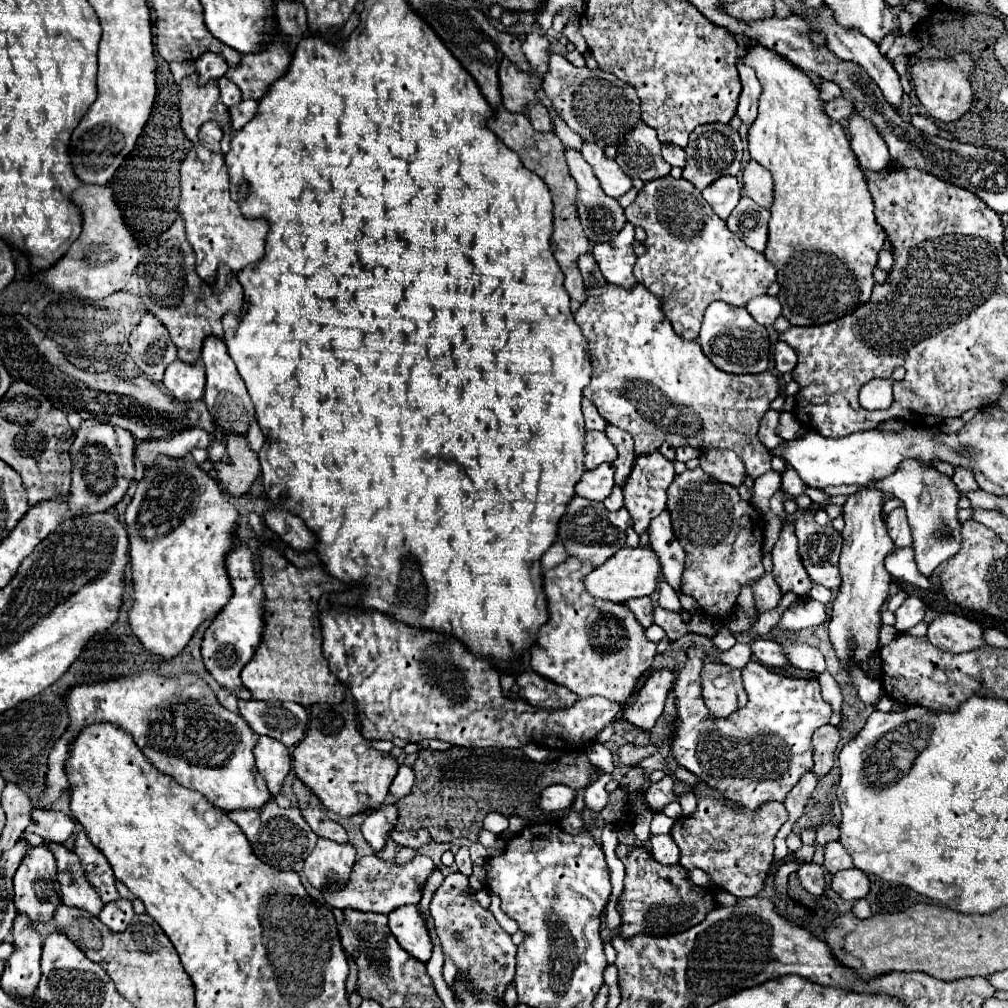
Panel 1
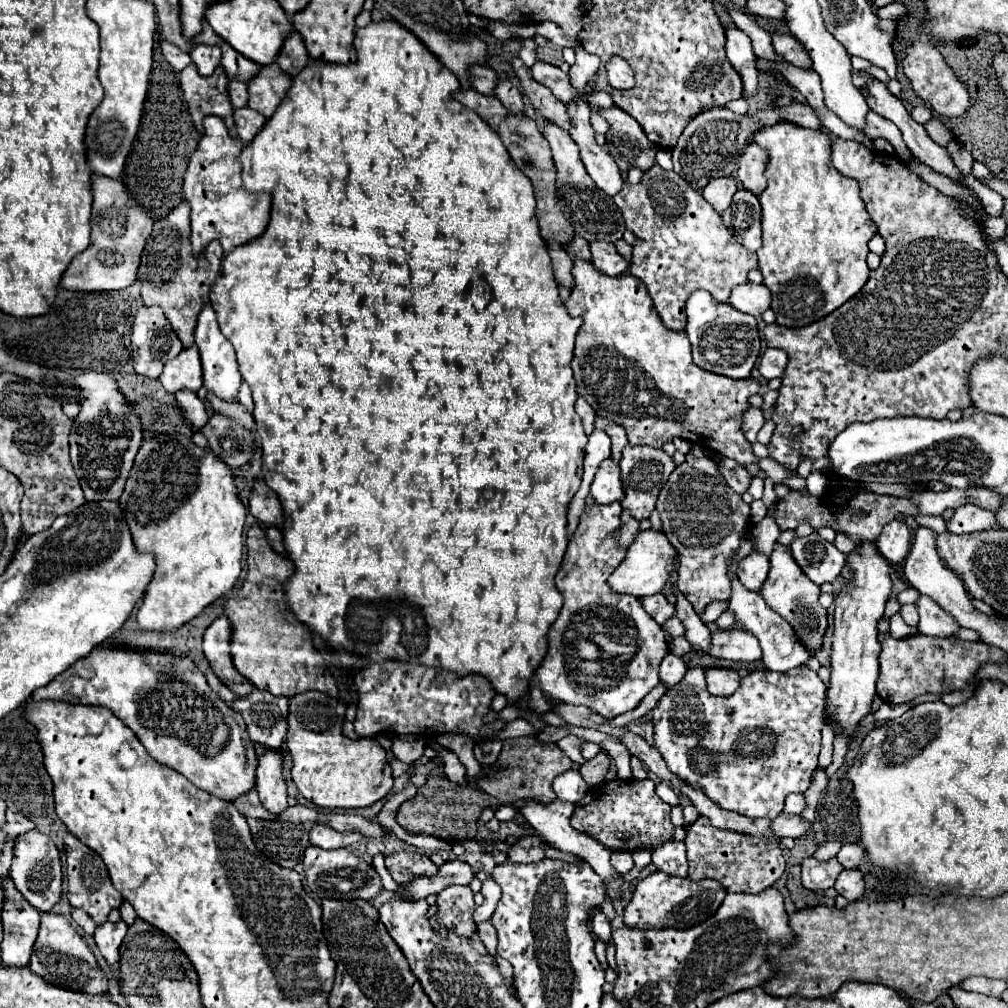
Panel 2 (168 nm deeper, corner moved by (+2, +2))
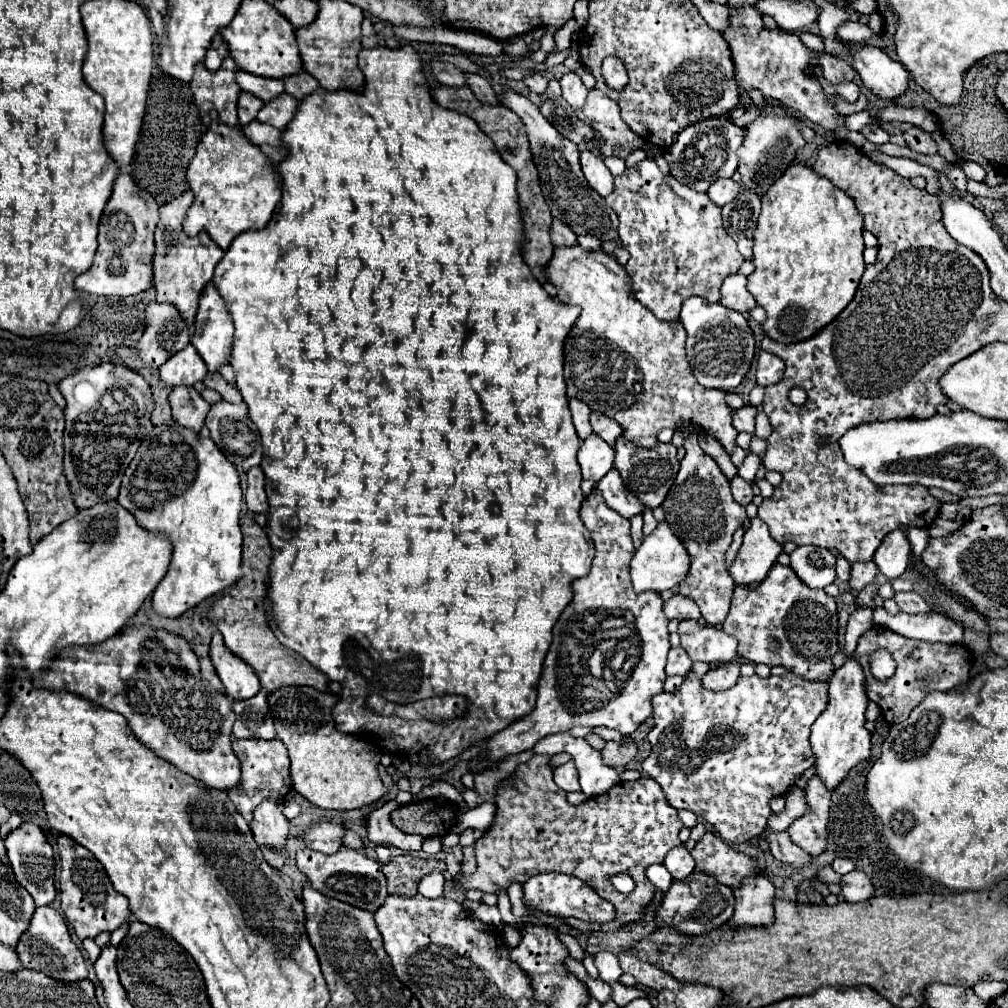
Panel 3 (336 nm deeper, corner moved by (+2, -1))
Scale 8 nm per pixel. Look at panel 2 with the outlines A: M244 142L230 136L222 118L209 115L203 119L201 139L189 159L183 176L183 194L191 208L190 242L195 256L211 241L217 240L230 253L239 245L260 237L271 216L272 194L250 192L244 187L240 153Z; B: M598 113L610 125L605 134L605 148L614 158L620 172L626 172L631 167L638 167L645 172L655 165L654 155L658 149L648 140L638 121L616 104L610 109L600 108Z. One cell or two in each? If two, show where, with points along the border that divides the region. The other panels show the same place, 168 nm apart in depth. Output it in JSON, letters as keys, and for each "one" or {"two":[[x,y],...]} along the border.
{"A":"one","B":"one"}

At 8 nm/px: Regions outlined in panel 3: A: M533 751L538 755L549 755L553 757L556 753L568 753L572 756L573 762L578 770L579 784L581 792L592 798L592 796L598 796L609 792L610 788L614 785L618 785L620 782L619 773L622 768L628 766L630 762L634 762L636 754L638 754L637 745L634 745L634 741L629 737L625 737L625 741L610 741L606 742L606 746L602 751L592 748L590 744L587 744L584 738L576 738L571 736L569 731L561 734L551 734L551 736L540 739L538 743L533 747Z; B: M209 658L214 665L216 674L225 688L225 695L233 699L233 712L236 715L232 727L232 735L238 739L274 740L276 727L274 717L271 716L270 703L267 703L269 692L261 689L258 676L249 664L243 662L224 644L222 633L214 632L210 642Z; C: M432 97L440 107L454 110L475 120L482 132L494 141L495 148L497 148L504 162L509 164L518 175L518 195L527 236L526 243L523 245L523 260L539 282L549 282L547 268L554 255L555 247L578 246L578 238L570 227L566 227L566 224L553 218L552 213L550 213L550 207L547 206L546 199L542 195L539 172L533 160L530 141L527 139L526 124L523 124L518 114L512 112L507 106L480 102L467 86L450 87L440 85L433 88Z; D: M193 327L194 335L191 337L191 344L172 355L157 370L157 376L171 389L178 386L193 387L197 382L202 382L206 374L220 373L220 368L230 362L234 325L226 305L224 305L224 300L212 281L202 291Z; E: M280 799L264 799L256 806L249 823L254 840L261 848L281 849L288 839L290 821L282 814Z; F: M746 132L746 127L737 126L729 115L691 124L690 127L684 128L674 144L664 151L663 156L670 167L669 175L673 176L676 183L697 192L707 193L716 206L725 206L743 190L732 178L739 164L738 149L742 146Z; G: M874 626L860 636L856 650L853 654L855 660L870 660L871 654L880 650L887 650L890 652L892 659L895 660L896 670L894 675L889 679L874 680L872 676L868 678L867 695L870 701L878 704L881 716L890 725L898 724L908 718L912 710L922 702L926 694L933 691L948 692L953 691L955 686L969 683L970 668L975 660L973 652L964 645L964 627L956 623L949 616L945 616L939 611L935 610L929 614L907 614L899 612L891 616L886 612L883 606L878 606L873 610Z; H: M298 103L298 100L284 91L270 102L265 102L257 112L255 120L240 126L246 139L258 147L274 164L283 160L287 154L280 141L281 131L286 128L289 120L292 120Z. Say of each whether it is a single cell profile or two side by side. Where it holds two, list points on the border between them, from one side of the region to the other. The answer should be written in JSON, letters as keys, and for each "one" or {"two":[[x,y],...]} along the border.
{"A":{"two":[[600,751],[601,759],[606,764],[619,770]]},"B":{"two":[[261,689],[252,697],[233,701]]},"C":{"two":[[554,218],[549,230],[550,239],[554,247]]},"D":{"two":[[191,344],[201,358],[209,372]]},"E":"one","F":{"two":[[731,179],[729,177],[718,177],[707,188],[707,192]]},"G":{"two":[[874,625],[883,625],[911,639],[954,642],[963,645]]},"H":{"two":[[255,119],[269,123],[280,131]]}}

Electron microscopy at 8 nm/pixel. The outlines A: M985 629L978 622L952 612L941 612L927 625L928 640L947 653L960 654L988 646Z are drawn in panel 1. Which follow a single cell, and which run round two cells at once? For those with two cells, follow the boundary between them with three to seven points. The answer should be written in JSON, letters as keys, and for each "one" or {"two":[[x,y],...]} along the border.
{"A":"one"}

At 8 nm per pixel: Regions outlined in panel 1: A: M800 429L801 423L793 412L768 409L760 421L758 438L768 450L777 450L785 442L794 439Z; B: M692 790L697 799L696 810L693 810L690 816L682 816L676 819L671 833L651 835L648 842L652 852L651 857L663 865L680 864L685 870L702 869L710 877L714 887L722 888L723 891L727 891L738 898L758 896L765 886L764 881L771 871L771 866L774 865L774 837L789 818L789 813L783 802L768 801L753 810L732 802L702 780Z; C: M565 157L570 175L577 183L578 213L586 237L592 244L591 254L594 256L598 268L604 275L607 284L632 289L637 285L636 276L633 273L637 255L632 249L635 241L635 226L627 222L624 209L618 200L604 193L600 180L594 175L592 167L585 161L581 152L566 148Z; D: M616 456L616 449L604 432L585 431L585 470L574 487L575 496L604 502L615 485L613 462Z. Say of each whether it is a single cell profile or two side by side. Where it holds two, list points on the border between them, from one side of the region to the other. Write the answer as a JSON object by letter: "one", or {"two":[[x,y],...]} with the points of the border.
{"A":{"two":[[780,412],[779,422],[775,431],[785,441]]},"B":{"two":[[671,833],[670,836],[679,849],[679,863]]},"C":{"two":[[626,221],[623,227],[610,239],[592,245]]},"D":{"two":[[612,462],[605,461],[598,466],[585,470]]}}

